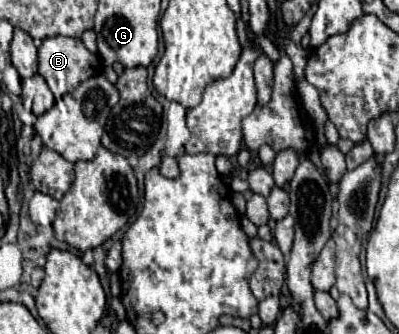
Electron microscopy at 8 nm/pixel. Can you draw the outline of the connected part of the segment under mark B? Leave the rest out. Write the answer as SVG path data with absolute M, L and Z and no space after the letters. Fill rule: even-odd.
M52 36L52 38L46 38L44 42L42 42L42 46L38 48L38 72L46 82L48 82L48 86L50 86L50 90L54 92L54 100L56 102L55 96L60 96L60 94L64 94L64 92L70 92L70 90L74 90L74 86L78 86L78 82L82 82L82 80L86 80L86 78L90 78L90 76L96 76L96 74L100 74L102 72L102 62L100 62L100 58L96 56L96 54L92 54L84 44L82 44L82 40L80 38L68 38L68 36Z

